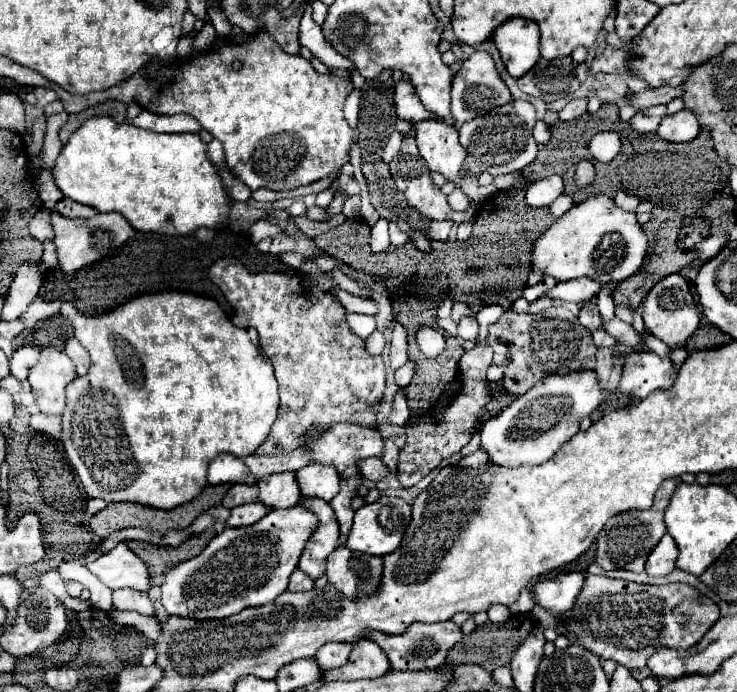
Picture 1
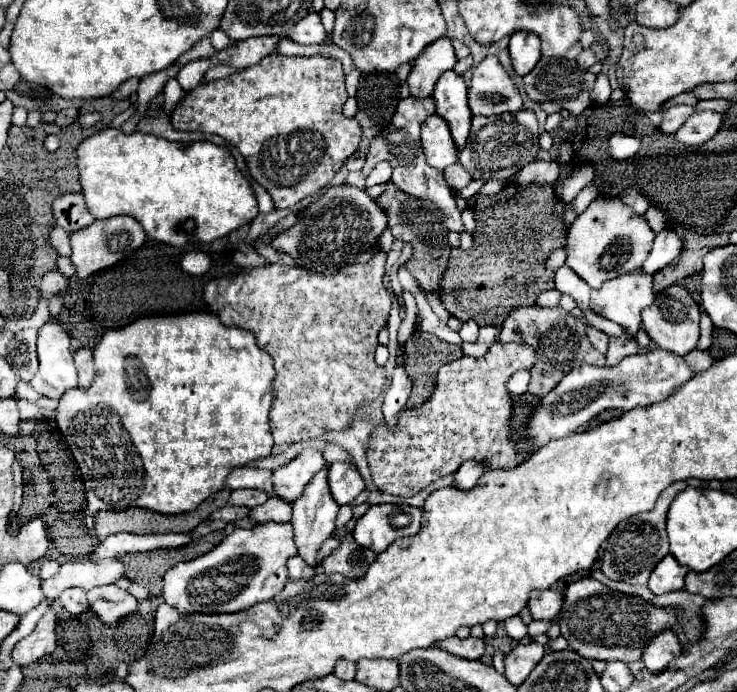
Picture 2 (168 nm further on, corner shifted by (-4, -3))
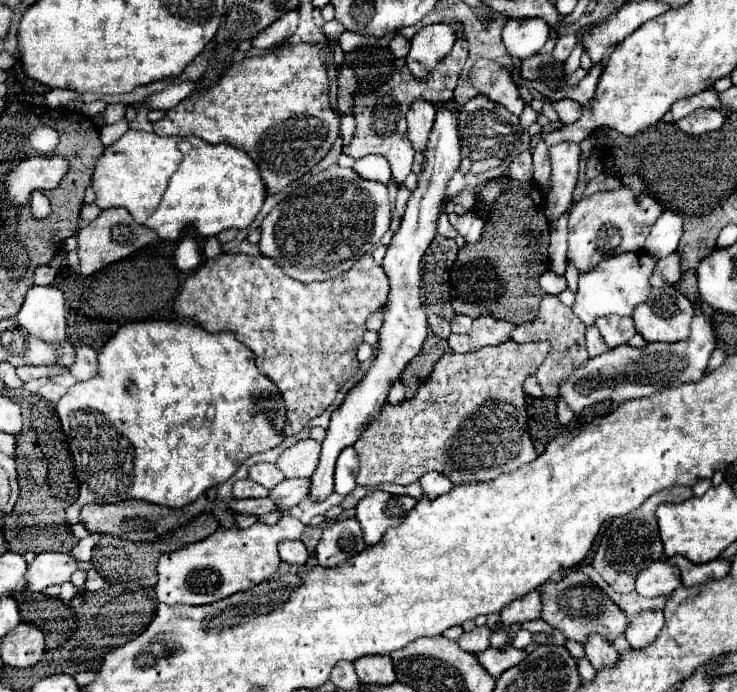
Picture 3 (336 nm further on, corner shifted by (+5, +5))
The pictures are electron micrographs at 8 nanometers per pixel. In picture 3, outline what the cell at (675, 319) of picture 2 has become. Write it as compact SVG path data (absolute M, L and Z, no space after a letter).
M666 286L654 288L648 300L634 310L632 318L646 342L670 344L690 334L694 308L674 286Z

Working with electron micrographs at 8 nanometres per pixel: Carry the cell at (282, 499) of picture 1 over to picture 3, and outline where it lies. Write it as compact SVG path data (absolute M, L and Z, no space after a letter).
M300 440L296 446L288 448L276 462L276 466L288 478L310 478L318 466L322 446L314 440Z

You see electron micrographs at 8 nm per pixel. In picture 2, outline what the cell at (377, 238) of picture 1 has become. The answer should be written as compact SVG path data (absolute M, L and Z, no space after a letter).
M379 250L367 264L343 266L329 276L321 276L307 268L269 264L265 268L245 268L235 278L215 278L205 286L205 300L211 312L227 326L255 332L261 348L265 348L275 362L277 376L273 388L277 400L271 410L271 432L275 442L271 454L281 454L295 442L351 428L355 412L381 396L385 388L385 368L375 364L373 352L377 346L377 332L387 324L391 310L391 298L381 282L385 260L387 254Z

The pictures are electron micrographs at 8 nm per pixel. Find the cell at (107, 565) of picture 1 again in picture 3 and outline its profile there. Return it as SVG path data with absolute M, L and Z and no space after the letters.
M44 552L38 554L26 570L26 582L32 592L42 592L52 584L64 584L70 580L72 572L78 570L78 562L70 554Z

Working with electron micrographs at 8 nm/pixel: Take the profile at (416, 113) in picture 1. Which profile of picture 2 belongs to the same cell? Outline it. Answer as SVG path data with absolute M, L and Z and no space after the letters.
M439 38L431 48L427 48L423 56L419 56L419 60L415 60L409 72L407 86L409 86L411 98L429 98L429 94L433 92L435 80L445 70L451 70L455 62L457 58L455 58L451 40Z

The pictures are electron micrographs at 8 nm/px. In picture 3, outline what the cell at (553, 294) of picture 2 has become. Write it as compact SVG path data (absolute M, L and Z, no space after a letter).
M546 270L542 276L540 276L540 288L546 292L546 294L560 294L568 288L568 282L564 276L558 276L554 270Z

